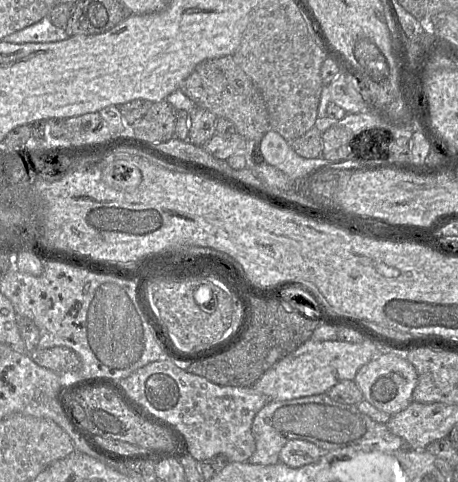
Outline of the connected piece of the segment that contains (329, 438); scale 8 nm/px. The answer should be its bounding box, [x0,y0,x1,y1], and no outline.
[247,393,410,465]

